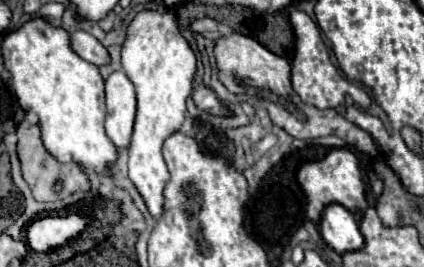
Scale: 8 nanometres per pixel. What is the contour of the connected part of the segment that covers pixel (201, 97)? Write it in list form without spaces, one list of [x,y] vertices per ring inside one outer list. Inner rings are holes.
[[[198,86],[192,96],[194,96],[194,102],[196,102],[198,108],[208,110],[208,112],[218,114],[218,116],[226,116],[228,114],[228,110],[220,104],[220,100],[216,98],[216,94],[212,94],[212,90],[208,86]]]

